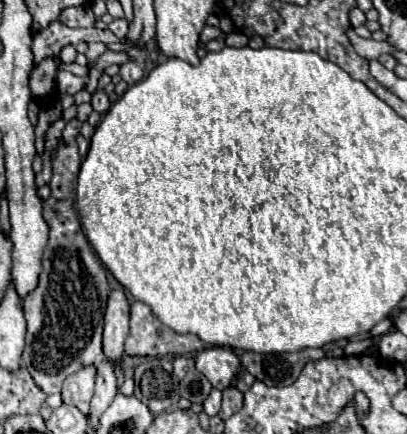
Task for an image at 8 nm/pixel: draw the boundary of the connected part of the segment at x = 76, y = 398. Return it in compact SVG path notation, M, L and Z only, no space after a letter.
M89 364L81 368L79 372L65 378L63 384L63 402L77 406L83 414L89 414L89 402L93 398L93 386L95 386L95 366Z

